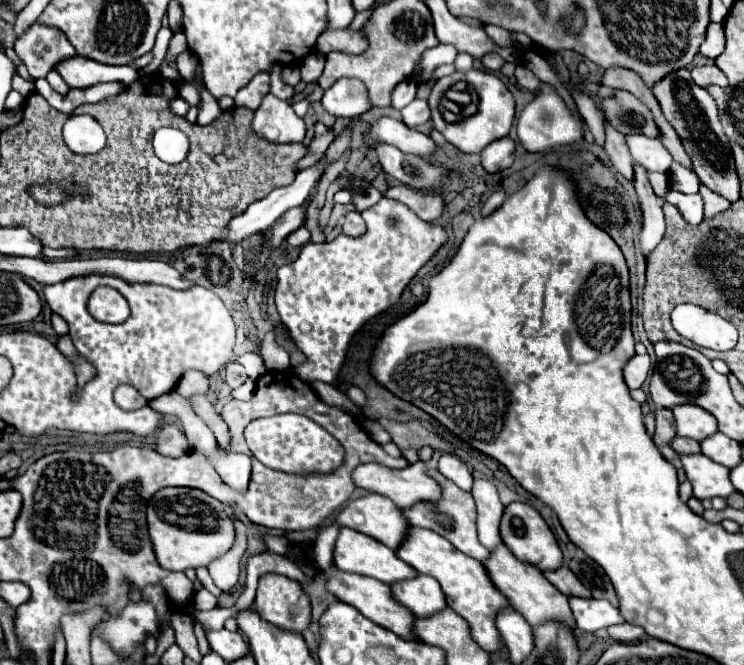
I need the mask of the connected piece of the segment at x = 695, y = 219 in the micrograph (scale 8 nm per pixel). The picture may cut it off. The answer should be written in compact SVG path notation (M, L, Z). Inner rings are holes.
M669 192L669 196L665 196L665 202L673 204L681 216L697 226L703 220L703 200L699 194L681 194L681 192Z

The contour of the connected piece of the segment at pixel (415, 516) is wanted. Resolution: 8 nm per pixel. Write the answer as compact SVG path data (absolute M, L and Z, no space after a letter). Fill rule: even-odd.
M441 478L441 484L445 484L445 500L441 500L441 504L417 504L417 508L409 508L403 510L405 518L419 528L427 528L433 530L437 534L441 534L443 538L447 538L457 550L461 550L463 554L477 558L477 560L487 560L489 558L489 550L483 548L477 540L477 528L475 528L475 500L469 492L463 492L459 486L455 486L451 480Z

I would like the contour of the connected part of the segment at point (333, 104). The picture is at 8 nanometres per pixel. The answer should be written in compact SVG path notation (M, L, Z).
M353 78L337 80L337 84L333 84L329 90L323 92L321 104L325 112L333 116L343 116L343 118L361 116L371 108L365 86Z

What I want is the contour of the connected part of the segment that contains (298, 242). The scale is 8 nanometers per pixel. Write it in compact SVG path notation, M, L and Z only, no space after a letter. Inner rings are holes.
M301 226L301 228L297 228L295 232L291 232L289 236L287 236L287 240L285 240L289 246L303 246L305 242L309 242L309 232L307 232L307 228L305 226Z

